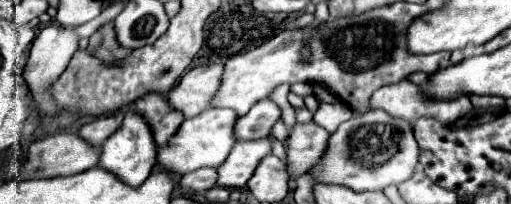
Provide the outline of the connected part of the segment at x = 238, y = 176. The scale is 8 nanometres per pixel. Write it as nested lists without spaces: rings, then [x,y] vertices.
[[[254,140],[254,142],[236,142],[228,158],[216,168],[218,170],[218,186],[224,188],[242,188],[246,186],[252,170],[256,170],[256,162],[270,152],[270,140]]]

